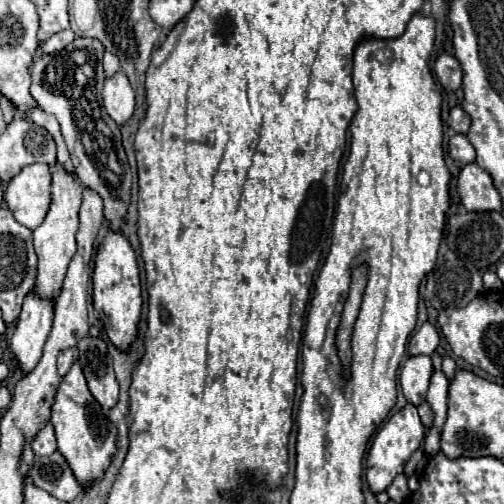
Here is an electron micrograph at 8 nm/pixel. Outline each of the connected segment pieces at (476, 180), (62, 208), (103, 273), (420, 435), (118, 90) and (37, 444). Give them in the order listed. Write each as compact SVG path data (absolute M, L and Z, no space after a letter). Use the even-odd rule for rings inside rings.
M475 162L467 164L461 170L457 190L461 196L461 204L469 212L491 212L491 210L501 212L503 208L501 194L497 192L491 174L481 166L477 166Z
M55 162L49 168L51 168L51 178L53 178L51 180L51 184L53 184L51 206L47 210L43 224L33 230L35 252L39 258L39 274L37 274L35 292L39 292L45 298L57 298L63 278L65 278L65 272L67 272L67 264L69 264L71 256L75 254L75 234L77 234L77 226L79 226L77 212L83 202L83 186L77 182L77 178L71 172L67 172L63 168L61 162Z
M109 232L99 244L99 252L95 258L95 270L93 270L93 302L95 302L95 310L99 312L99 320L103 322L103 328L111 344L127 352L137 338L143 298L141 298L137 258L123 234Z
M407 404L405 408L401 408L399 412L395 412L377 432L369 456L367 456L367 482L371 492L379 494L383 490L387 490L387 486L393 482L393 478L397 474L403 472L405 462L411 458L411 454L421 448L421 442L425 438L425 426L417 414L417 406Z
M117 72L113 78L105 80L103 104L107 108L107 114L115 120L117 126L123 126L133 116L135 94L123 72Z
M45 422L45 426L37 432L37 436L31 442L31 448L35 456L49 456L51 452L57 450L57 440L55 440L55 430L51 422Z

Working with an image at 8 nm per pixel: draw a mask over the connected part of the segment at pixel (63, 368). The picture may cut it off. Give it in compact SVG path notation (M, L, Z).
M63 350L63 352L59 352L59 356L57 356L59 376L65 376L65 374L67 374L67 370L69 370L71 364L73 364L73 360L75 360L75 352L73 352L73 350Z

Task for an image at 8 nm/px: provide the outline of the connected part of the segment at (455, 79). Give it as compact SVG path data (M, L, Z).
M441 54L435 62L435 74L439 78L439 82L443 84L443 88L447 90L457 90L461 86L463 80L463 68L459 64L459 60L451 54Z

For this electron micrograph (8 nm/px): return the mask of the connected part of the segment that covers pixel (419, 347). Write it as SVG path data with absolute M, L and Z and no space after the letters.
M425 322L417 332L413 332L411 340L409 340L409 352L413 356L417 354L433 354L435 348L439 346L441 338L437 328L431 322Z

